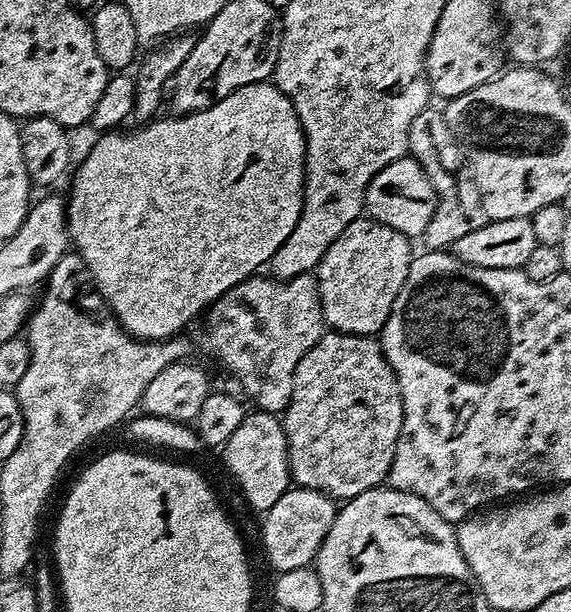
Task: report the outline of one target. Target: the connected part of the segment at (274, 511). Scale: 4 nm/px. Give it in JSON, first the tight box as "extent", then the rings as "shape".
{"extent":[261,487,338,571],"shape":[[[290,487],[275,499],[275,507],[264,510],[265,522],[261,525],[261,541],[265,544],[265,557],[273,571],[295,571],[295,567],[312,566],[317,552],[331,531],[331,523],[337,517],[338,506],[334,498],[314,489]]]}

